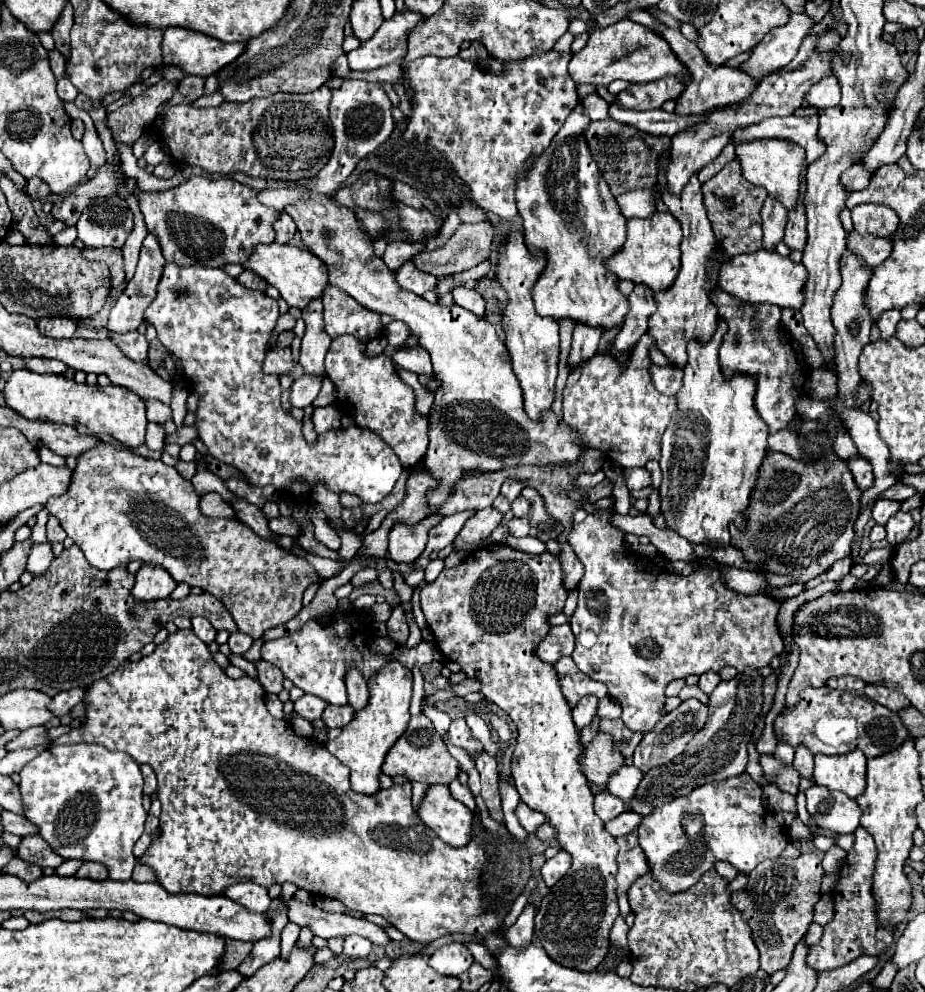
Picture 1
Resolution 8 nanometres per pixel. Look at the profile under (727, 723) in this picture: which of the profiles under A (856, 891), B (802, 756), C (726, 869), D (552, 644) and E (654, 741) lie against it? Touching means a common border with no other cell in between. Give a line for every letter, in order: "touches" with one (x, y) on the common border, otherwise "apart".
A: apart
B: apart
C: apart
D: apart
E: touches (685, 746)

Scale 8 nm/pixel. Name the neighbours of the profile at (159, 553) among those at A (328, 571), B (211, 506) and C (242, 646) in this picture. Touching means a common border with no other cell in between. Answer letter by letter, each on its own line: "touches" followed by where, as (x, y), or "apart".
A: touches (309, 563)
B: touches (212, 517)
C: touches (246, 633)

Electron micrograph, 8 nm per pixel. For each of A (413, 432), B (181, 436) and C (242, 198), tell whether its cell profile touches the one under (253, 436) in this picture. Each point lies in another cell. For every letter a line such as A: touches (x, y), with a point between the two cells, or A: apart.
A: touches (383, 441)
B: touches (196, 431)
C: touches (194, 264)

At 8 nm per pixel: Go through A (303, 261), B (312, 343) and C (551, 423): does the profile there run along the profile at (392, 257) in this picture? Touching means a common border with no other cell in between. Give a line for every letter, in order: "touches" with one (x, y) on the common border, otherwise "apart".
A: apart
B: apart
C: touches (386, 265)

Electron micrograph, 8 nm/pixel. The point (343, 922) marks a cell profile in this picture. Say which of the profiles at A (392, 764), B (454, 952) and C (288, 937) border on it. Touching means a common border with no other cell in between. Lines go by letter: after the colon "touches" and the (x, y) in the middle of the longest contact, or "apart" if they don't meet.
A: apart
B: apart
C: touches (295, 923)

